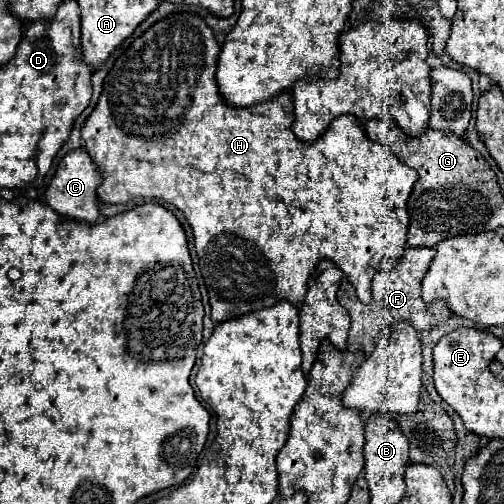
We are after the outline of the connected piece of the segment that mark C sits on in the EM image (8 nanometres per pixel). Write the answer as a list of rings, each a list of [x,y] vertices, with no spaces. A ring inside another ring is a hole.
[[[82,148],[72,150],[58,162],[56,174],[46,190],[46,202],[62,216],[72,216],[72,218],[78,218],[82,222],[94,224],[100,218],[98,196],[96,196],[96,188],[100,186],[100,180],[102,180],[102,174],[96,168],[94,160],[88,156],[88,152]]]

